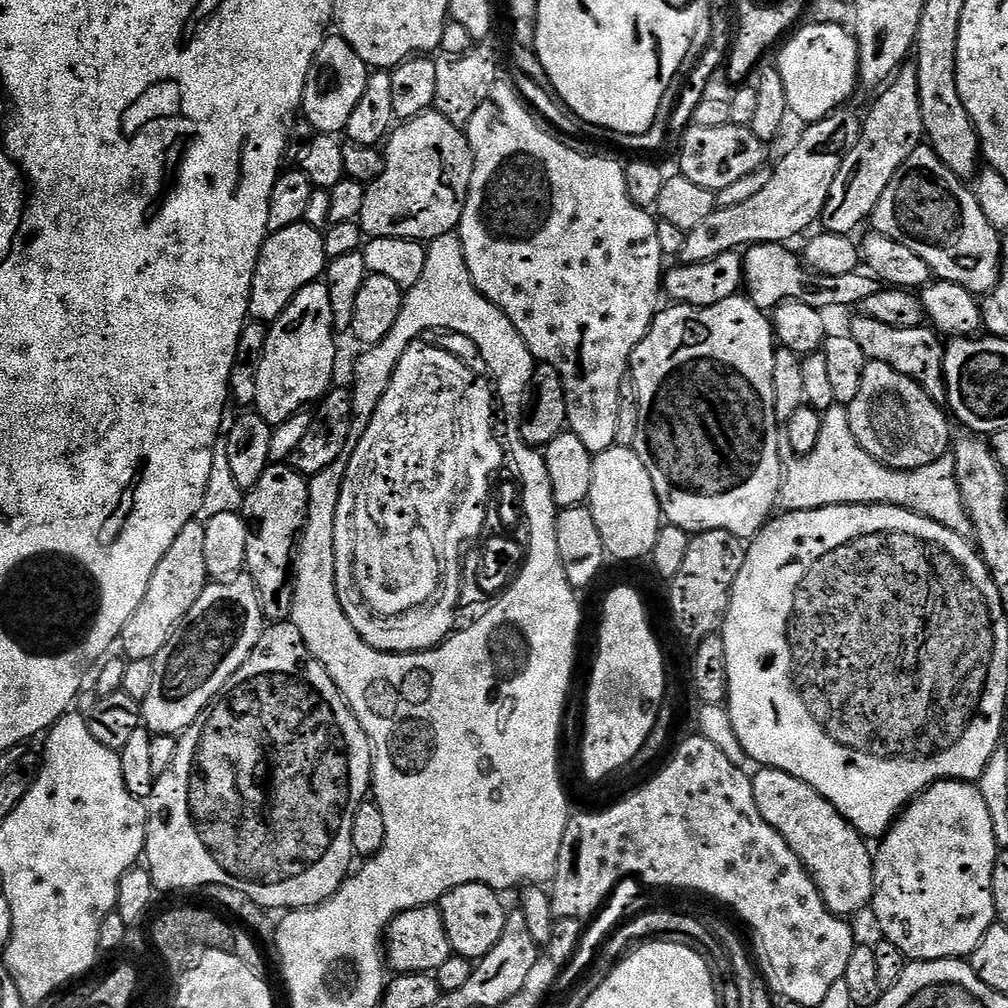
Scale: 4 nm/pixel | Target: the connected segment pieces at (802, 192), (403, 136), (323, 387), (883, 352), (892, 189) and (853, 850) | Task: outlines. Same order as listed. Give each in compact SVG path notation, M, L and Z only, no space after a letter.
M837 110L827 116L825 120L817 120L815 124L809 124L803 130L800 141L785 154L777 168L771 169L772 177L766 182L763 190L758 190L754 198L742 202L738 206L726 206L717 208L694 231L687 233L679 259L685 264L701 264L707 260L713 260L721 256L723 252L734 252L747 249L754 244L784 244L792 242L795 236L800 236L812 223L819 221L824 215L824 207L830 198L830 186L834 186L834 178L843 164L844 156L855 143L858 142L861 129L861 117L856 117L848 110Z
M435 110L424 112L420 116L415 116L413 120L401 123L387 137L386 145L383 149L384 153L384 169L380 177L371 184L367 185L368 193L366 194L366 202L362 202L362 214L358 221L361 228L364 229L365 237L371 238L377 236L378 238L402 238L403 240L419 240L421 242L430 242L439 236L447 236L455 233L460 226L460 219L464 213L464 207L468 201L468 191L470 190L470 178L472 177L472 147L468 145L468 137L459 128L446 118L442 118L442 114Z
M317 282L307 284L286 306L279 318L271 321L264 355L260 357L260 365L256 367L256 385L258 394L254 405L255 411L268 424L273 426L286 422L298 412L303 412L309 406L324 399L326 393L333 387L332 375L336 372L336 339L338 333L334 326L334 314L330 306L330 290L327 283Z
M857 314L852 320L852 328L850 334L854 338L854 342L858 342L858 346L862 346L862 354L868 360L877 360L878 362L886 362L886 366L890 366L894 370L898 370L898 374L906 374L906 378L910 378L914 382L918 382L926 390L926 394L930 394L930 398L937 402L947 401L948 388L944 384L944 349L945 345L940 344L941 337L937 335L931 327L921 326L911 328L910 330L898 330L898 326L886 326L886 322L878 322L873 316Z
M921 146L914 150L905 160L905 164L894 174L893 181L886 187L882 198L870 217L870 224L877 232L888 235L894 242L908 246L914 254L932 269L933 277L941 281L956 283L973 294L991 292L1000 277L1001 233L982 214L975 191L965 181L960 180L938 158L930 146Z
M761 767L759 771L752 776L754 802L758 802L762 818L782 834L790 850L794 850L796 857L804 863L826 906L836 916L845 918L852 918L855 912L867 909L876 890L876 869L873 853L864 845L867 844L865 837L806 782L777 768Z

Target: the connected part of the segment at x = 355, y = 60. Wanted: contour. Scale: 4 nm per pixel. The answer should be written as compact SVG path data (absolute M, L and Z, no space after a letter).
M325 35L316 55L316 63L312 65L312 73L308 76L308 84L304 87L303 119L317 133L343 133L350 122L350 114L354 114L354 106L358 106L358 101L366 90L369 75L368 64L358 58L356 51L345 42L343 36Z

